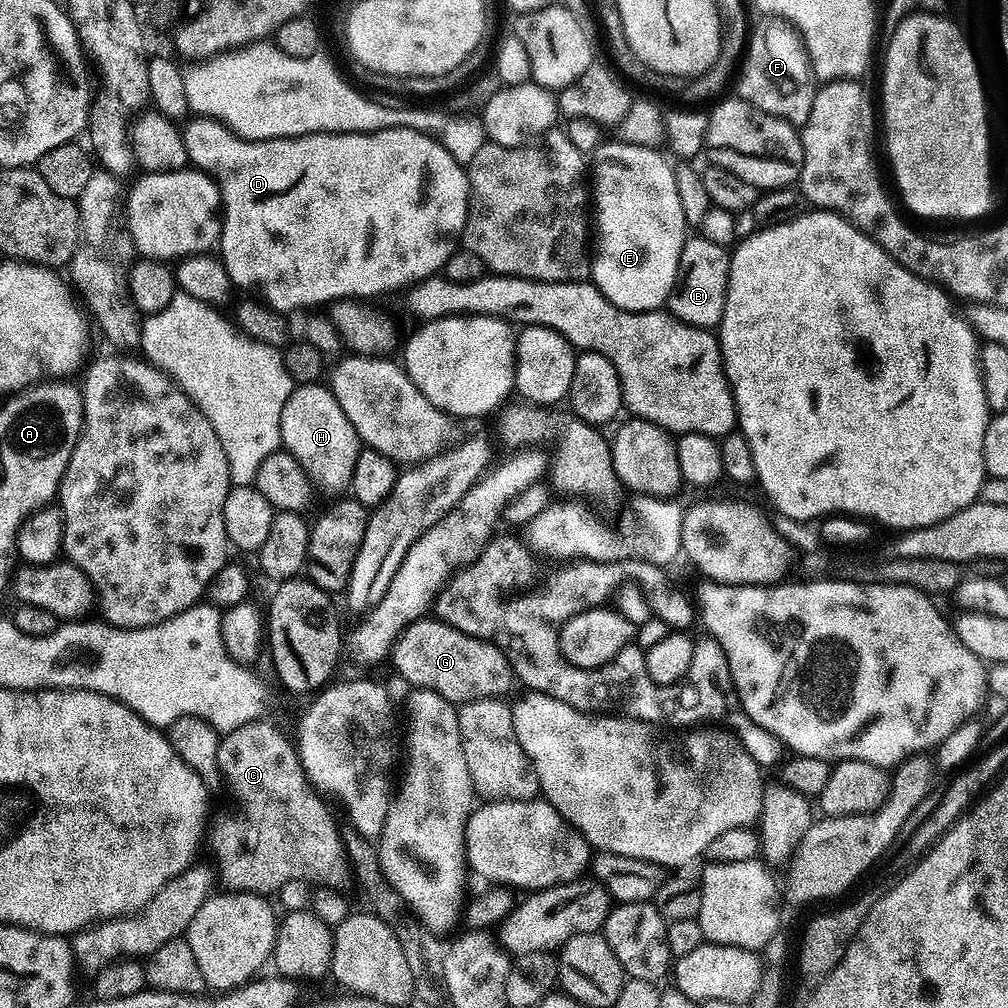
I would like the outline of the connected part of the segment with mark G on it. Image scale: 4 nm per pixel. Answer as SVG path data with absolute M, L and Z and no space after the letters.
M425 618L416 620L410 626L406 626L396 639L390 653L390 661L396 667L396 672L413 689L425 688L436 691L452 704L457 706L481 700L482 698L504 698L509 694L512 684L514 685L514 673L510 662L502 654L500 648L495 648L489 640L479 640L470 634L462 634L454 626L439 618Z

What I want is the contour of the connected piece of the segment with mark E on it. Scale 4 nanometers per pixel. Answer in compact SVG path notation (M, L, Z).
M619 142L601 143L600 147L590 156L590 204L596 207L594 212L594 251L590 256L590 280L596 285L596 289L610 301L627 312L655 312L663 309L668 303L668 295L674 286L674 278L678 268L678 258L682 254L682 246L686 239L686 225L682 214L682 204L678 202L678 188L673 184L673 165L667 164L656 148L643 148L642 146L630 146Z

